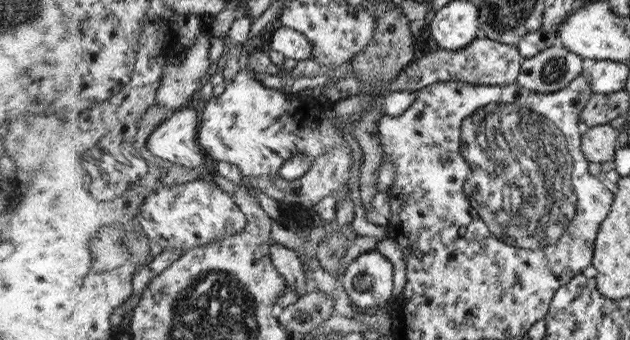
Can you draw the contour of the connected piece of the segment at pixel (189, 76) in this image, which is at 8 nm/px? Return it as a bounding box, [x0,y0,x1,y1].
[158,30,213,113]

